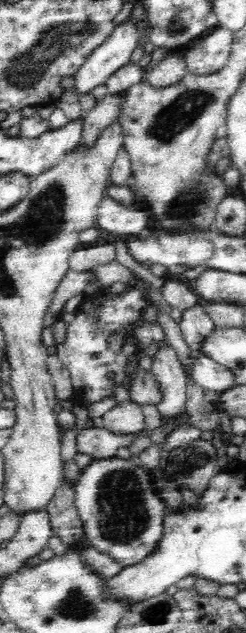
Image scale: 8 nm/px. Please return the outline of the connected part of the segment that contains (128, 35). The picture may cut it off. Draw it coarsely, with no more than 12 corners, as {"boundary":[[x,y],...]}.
{"boundary":[[130,17],[90,53],[73,92],[89,94],[131,63],[138,26]]}

